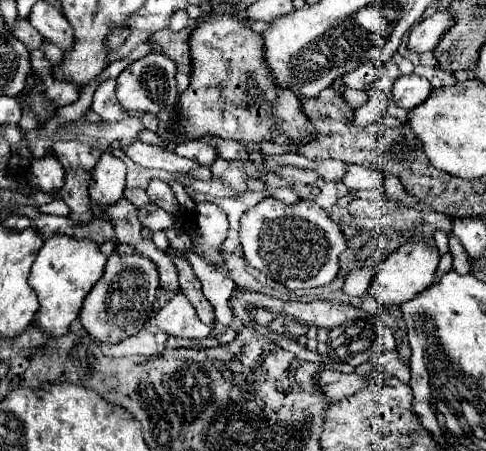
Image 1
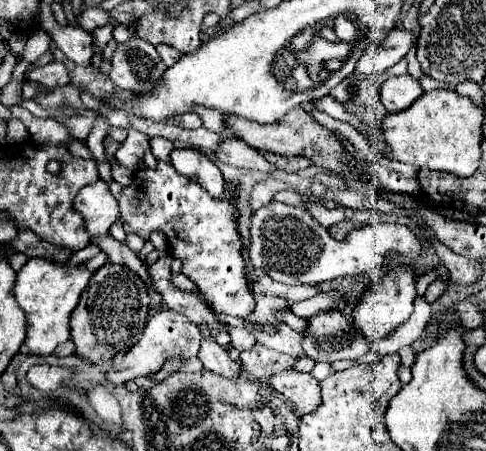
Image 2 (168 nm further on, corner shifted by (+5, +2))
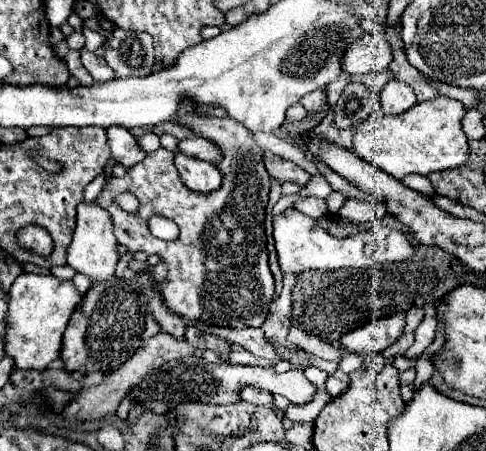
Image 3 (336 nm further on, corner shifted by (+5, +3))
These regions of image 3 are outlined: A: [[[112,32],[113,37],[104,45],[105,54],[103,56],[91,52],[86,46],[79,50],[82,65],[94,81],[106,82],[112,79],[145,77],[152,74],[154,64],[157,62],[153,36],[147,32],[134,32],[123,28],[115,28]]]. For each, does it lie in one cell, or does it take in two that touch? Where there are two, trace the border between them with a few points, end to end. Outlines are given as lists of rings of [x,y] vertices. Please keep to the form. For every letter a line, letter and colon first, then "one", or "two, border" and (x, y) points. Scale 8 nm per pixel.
A: two, border (102, 56), (109, 67), (115, 78)

